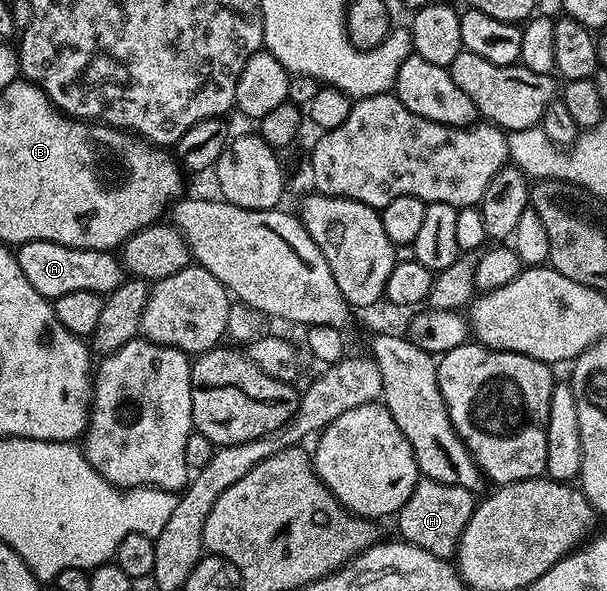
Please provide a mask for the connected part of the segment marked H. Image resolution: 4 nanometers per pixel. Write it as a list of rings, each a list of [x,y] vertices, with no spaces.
[[[420,479],[414,491],[410,491],[410,499],[406,499],[399,513],[395,514],[394,522],[400,528],[399,536],[403,540],[414,547],[422,547],[422,551],[430,551],[430,555],[452,559],[460,545],[462,531],[466,531],[466,523],[470,523],[470,515],[477,504],[474,493],[464,487]]]

